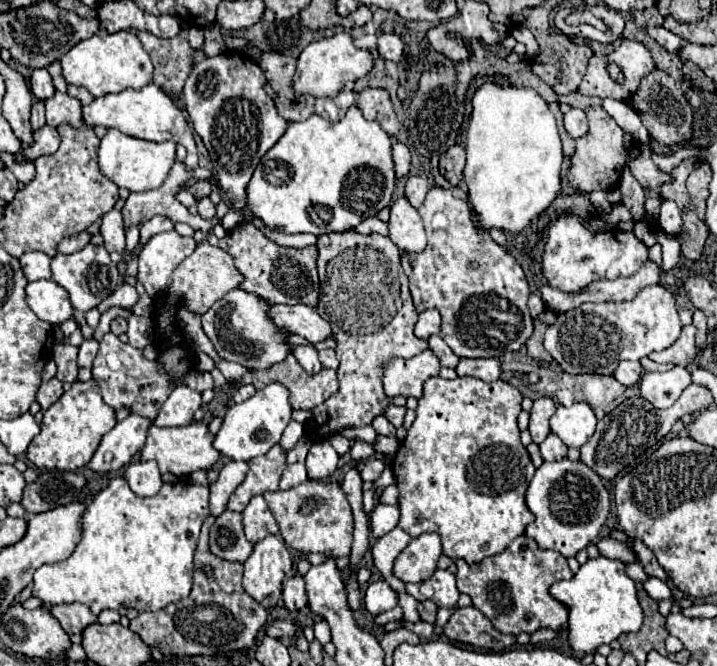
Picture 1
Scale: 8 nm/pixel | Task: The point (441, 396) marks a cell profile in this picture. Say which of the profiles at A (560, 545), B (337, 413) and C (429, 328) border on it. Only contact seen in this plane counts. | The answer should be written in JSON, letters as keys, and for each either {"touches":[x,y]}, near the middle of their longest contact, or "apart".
{"A":{"touches":[527,505]},"B":"apart","C":"apart"}

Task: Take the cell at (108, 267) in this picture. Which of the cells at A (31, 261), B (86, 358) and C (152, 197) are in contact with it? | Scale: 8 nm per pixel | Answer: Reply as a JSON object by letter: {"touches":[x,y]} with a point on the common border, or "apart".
{"A":{"touches":[50,268]},"B":"apart","C":"apart"}

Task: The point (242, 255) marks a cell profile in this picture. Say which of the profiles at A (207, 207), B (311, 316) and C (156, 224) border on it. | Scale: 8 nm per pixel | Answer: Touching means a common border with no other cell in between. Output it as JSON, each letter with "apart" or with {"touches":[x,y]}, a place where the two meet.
{"A":"apart","B":{"touches":[291,304]},"C":"apart"}

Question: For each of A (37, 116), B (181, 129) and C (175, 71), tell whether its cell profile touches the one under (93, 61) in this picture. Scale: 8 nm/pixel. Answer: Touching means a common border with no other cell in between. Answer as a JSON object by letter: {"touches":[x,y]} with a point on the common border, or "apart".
{"A":"apart","B":{"touches":[124,89]},"C":{"touches":[147,54]}}

